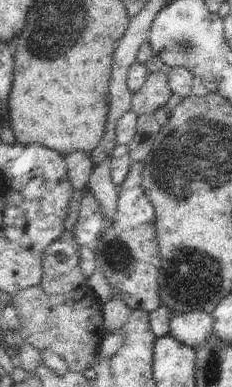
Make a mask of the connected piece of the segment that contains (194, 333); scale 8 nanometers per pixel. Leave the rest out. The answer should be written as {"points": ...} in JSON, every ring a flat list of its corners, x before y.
{"points":[[204,312,175,313,170,322,170,334,196,349,214,333,213,323,212,315]]}

